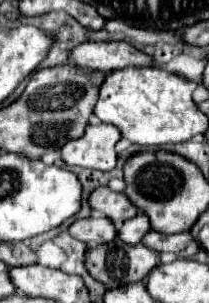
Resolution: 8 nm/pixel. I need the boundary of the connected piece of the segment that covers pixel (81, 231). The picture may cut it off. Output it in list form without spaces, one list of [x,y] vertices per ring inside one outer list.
[[[89,217],[75,221],[69,227],[69,233],[89,247],[97,247],[99,243],[113,241],[117,237],[117,227],[107,217]]]

